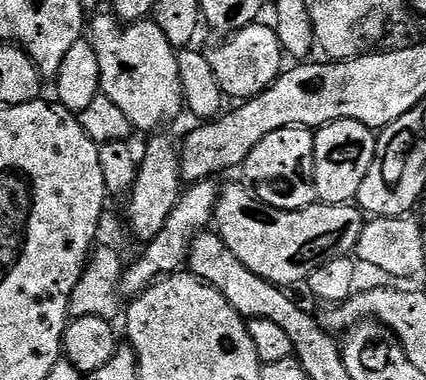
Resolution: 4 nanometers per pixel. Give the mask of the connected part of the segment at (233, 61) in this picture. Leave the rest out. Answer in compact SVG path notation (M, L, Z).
M263 21L251 23L245 29L228 35L222 40L220 47L209 51L207 60L213 65L213 77L217 77L217 85L221 85L224 96L228 100L246 101L254 95L260 95L266 87L284 70L285 52L274 26L263 24Z

